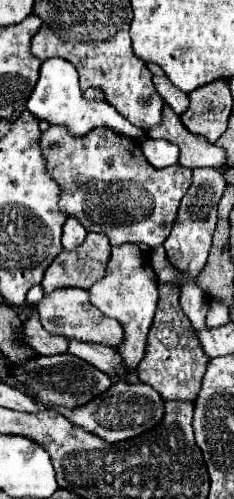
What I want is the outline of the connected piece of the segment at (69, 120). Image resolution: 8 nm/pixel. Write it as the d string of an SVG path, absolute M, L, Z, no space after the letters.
M44 61L42 63L40 79L26 101L26 109L38 121L48 121L50 125L62 125L72 137L82 137L96 127L106 127L106 129L112 129L114 133L118 133L120 137L128 137L128 139L138 141L138 143L142 143L146 139L146 135L142 133L140 127L126 121L126 117L122 117L106 101L102 103L102 101L84 99L80 87L78 87L78 71L68 61Z

